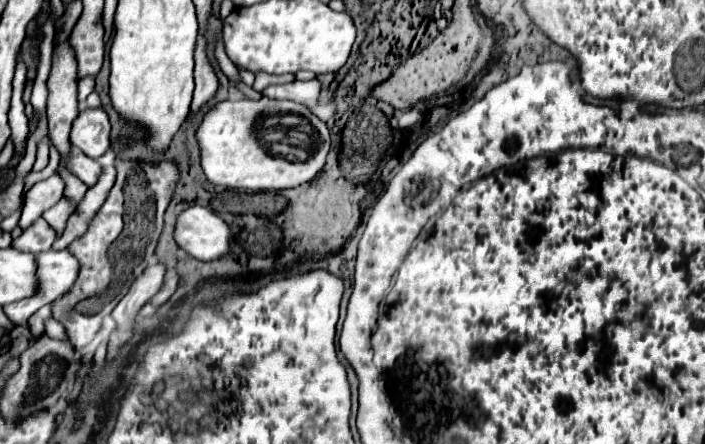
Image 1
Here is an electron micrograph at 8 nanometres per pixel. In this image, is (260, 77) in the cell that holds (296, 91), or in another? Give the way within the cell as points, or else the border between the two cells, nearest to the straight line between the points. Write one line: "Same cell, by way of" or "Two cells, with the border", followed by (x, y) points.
Two cells, with the border (261, 92), (263, 91), (263, 89), (265, 89), (265, 87), (269, 87), (269, 85), (285, 85), (285, 83), (292, 83), (296, 80)

